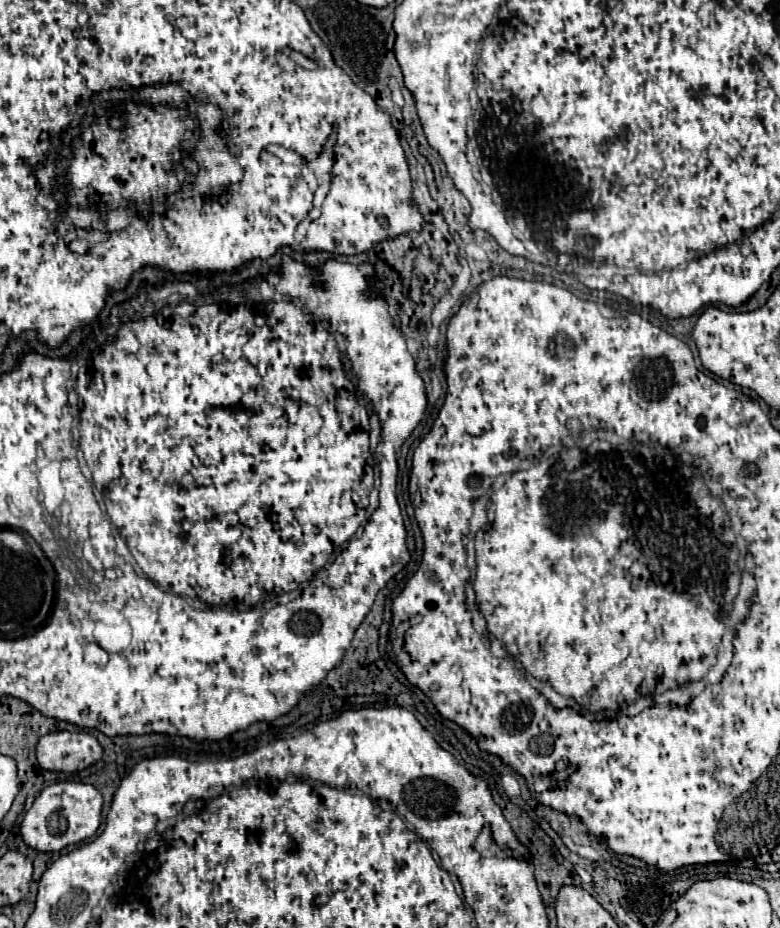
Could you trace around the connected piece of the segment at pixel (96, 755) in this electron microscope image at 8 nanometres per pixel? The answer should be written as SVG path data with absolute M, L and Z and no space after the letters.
M49 732L39 738L37 762L45 770L55 772L77 772L103 756L99 740L87 732Z

